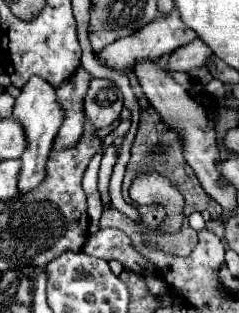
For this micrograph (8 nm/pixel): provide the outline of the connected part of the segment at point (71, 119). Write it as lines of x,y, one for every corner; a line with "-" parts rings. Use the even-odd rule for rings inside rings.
81,67
69,81
63,83
63,87
57,89
59,105
63,109
63,123
53,141
53,151
55,149
71,149
81,139
83,123
85,123
83,97
85,97
89,81
91,81
91,75

